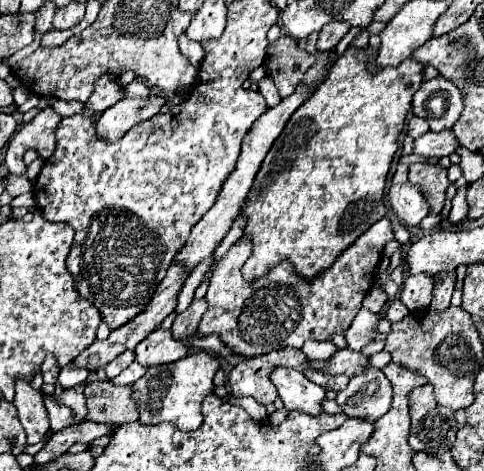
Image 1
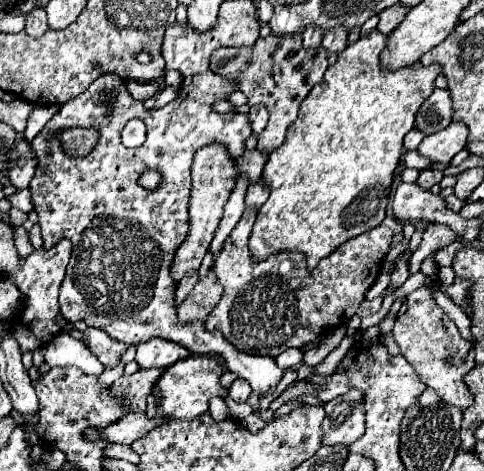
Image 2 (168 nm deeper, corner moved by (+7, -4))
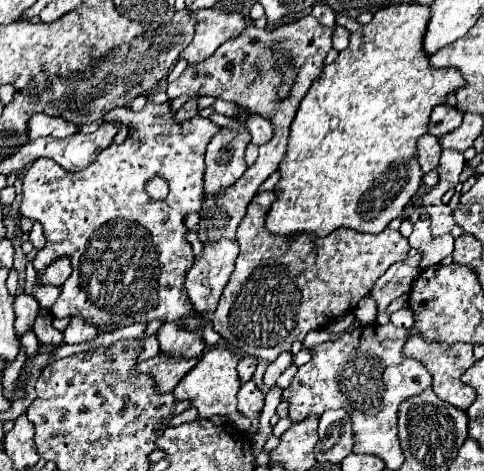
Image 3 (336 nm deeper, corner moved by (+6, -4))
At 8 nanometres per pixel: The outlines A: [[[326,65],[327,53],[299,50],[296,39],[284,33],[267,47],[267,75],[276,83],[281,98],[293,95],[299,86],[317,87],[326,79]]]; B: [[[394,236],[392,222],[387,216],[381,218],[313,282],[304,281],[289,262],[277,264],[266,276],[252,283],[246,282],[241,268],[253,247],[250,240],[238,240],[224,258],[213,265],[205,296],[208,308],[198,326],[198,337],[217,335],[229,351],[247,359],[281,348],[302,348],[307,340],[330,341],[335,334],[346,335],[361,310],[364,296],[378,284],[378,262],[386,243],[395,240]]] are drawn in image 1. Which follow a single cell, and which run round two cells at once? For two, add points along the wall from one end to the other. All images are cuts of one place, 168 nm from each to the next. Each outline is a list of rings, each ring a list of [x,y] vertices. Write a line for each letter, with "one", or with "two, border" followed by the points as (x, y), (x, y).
A: one
B: one

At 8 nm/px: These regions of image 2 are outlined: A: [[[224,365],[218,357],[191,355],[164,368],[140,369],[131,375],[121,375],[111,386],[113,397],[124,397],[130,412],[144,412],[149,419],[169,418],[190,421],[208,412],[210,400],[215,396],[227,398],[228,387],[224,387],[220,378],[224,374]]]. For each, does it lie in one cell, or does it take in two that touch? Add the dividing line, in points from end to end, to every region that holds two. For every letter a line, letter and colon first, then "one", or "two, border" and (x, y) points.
A: two, border (165, 369), (147, 396), (145, 411)

